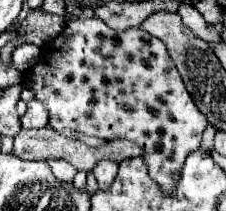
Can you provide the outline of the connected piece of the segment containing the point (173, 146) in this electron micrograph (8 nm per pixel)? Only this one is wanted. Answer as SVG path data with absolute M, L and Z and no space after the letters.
M98 18L76 20L42 48L42 56L38 64L26 72L26 80L36 92L36 100L42 100L48 106L48 124L66 138L74 138L74 132L82 132L102 140L126 138L146 148L144 162L148 166L148 174L166 194L174 190L174 172L180 172L188 152L200 148L202 132L208 124L186 92L182 78L166 52L166 46L140 28L116 32Z

